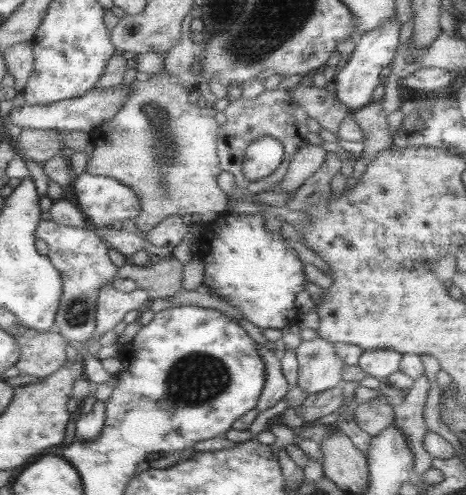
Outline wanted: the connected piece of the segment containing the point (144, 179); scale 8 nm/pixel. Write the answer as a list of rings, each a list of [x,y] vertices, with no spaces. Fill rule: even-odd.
[[[164,68],[162,74],[153,74],[149,82],[130,84],[123,107],[93,135],[93,152],[84,173],[115,179],[137,194],[142,213],[135,217],[135,223],[136,229],[142,232],[148,232],[163,219],[167,219],[167,216],[183,217],[197,213],[210,222],[225,213],[229,197],[217,184],[217,177],[222,170],[217,156],[220,126],[215,120],[216,110],[191,104],[187,97],[189,92],[185,90],[185,86]]]

